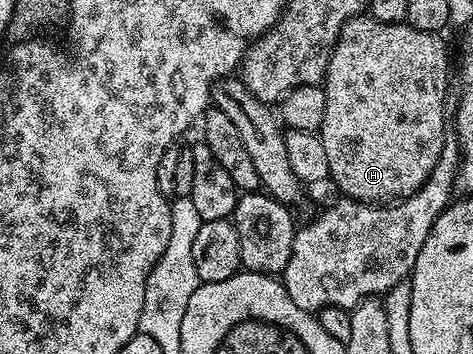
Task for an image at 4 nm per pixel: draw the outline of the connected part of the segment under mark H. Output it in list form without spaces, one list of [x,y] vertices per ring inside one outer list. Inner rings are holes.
[[[358,16],[350,20],[337,37],[337,47],[327,66],[323,89],[325,92],[325,111],[319,131],[323,140],[323,148],[327,152],[327,168],[329,178],[342,191],[344,197],[353,198],[357,202],[372,202],[374,204],[392,204],[419,192],[431,176],[435,164],[441,158],[441,153],[447,141],[445,135],[445,93],[449,90],[449,50],[441,39],[440,33],[423,32],[419,28],[405,22],[380,22],[371,16]]]

